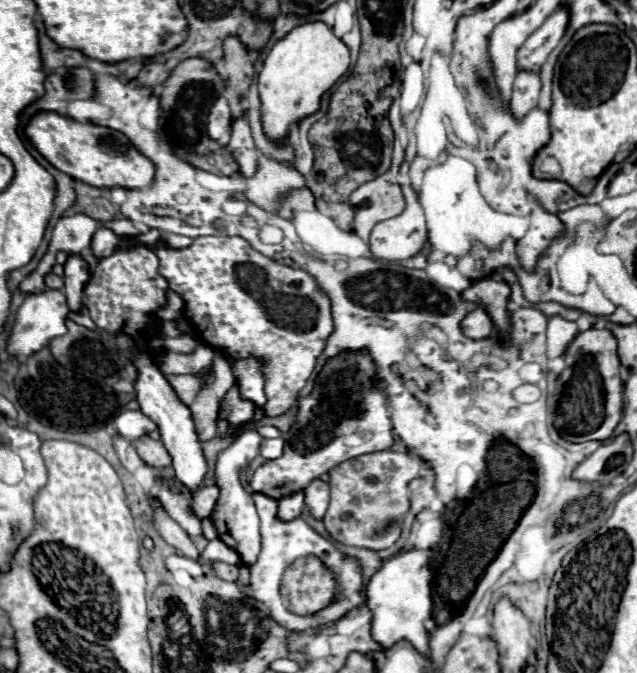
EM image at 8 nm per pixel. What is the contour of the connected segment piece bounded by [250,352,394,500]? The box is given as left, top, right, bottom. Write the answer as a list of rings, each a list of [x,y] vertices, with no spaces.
[[[340,354],[332,360],[328,360],[328,364],[322,368],[322,372],[318,374],[320,380],[316,384],[316,390],[306,396],[300,398],[298,402],[298,416],[296,416],[296,424],[284,434],[286,446],[284,446],[284,454],[276,460],[268,460],[264,462],[252,476],[250,488],[254,492],[262,492],[268,494],[272,498],[284,498],[290,496],[298,490],[304,490],[312,480],[322,478],[328,470],[336,468],[338,464],[362,456],[362,454],[370,454],[370,452],[380,452],[380,450],[388,450],[394,442],[392,438],[392,422],[390,422],[390,414],[386,408],[386,396],[378,390],[374,390],[374,362],[370,360],[368,354]]]

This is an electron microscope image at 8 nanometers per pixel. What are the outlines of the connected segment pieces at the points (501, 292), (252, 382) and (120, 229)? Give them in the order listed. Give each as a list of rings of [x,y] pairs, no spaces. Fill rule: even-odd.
[[[484,276],[480,280],[474,280],[462,292],[462,298],[484,306],[500,332],[506,334],[510,330],[508,310],[506,310],[506,304],[510,298],[510,286],[504,280],[496,280],[494,276]]]
[[[246,358],[246,360],[238,360],[238,362],[230,362],[230,368],[238,380],[242,398],[252,400],[254,404],[262,406],[266,402],[262,364],[256,358]]]
[[[112,220],[112,222],[108,222],[106,226],[112,228],[114,232],[118,232],[118,234],[128,234],[128,236],[140,234],[140,232],[134,228],[134,224],[132,224],[130,220]]]

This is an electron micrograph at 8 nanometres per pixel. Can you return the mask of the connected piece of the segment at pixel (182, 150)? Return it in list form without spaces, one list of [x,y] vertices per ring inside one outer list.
[[[186,58],[182,60],[166,78],[164,90],[160,94],[162,102],[162,114],[160,114],[160,138],[168,142],[172,148],[176,148],[178,156],[190,162],[192,166],[218,174],[218,176],[232,176],[240,172],[238,162],[226,148],[222,148],[218,142],[210,140],[206,134],[206,120],[208,112],[216,100],[224,92],[224,78],[216,72],[216,68],[204,60],[204,58]]]

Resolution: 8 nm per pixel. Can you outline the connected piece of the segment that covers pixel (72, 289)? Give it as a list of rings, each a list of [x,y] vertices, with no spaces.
[[[68,256],[64,264],[64,292],[72,312],[78,312],[82,306],[82,294],[88,280],[90,280],[88,264],[80,256]]]

